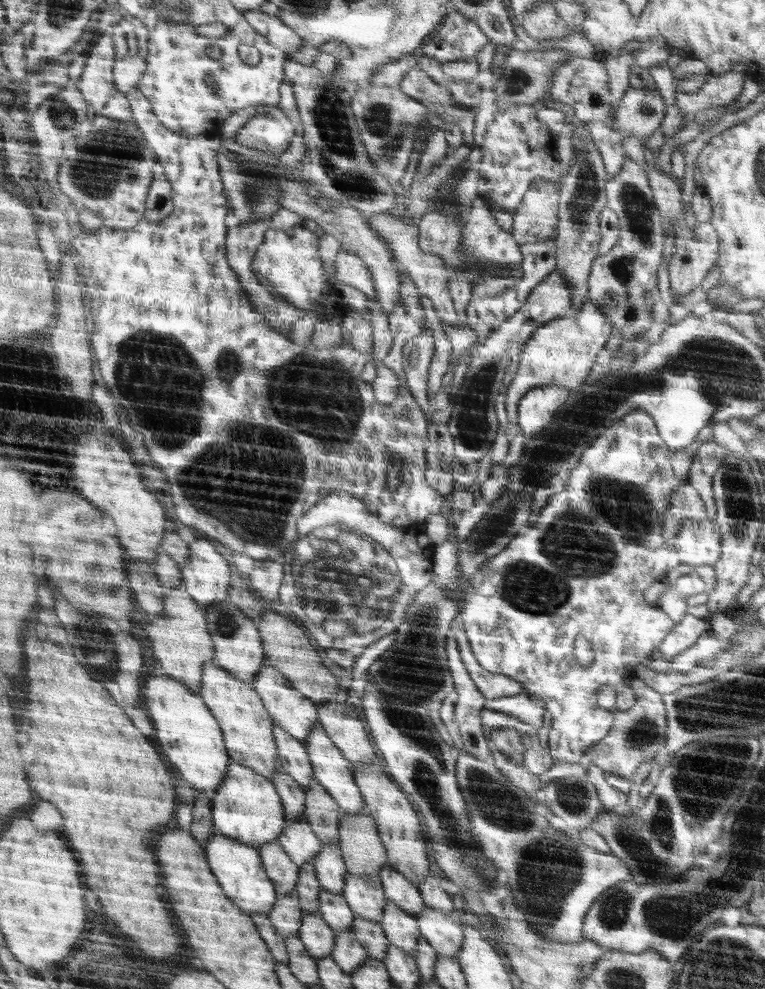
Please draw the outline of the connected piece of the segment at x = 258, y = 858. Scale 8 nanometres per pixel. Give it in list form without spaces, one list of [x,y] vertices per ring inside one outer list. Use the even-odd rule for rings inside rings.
[[[214,835],[212,842],[206,847],[209,863],[224,887],[226,894],[236,902],[236,906],[244,906],[248,914],[266,915],[270,912],[274,901],[278,900],[275,883],[271,881],[264,870],[262,856],[259,850],[240,844],[228,835]]]

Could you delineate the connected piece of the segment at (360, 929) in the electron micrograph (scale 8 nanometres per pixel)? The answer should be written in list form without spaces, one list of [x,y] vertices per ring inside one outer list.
[[[354,914],[351,932],[355,939],[366,949],[370,957],[382,961],[388,950],[389,940],[380,924]]]

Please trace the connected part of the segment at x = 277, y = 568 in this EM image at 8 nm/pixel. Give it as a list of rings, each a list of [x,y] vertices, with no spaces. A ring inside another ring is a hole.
[[[255,560],[254,569],[250,572],[248,586],[254,591],[260,594],[260,597],[266,598],[266,600],[276,600],[278,598],[278,588],[280,588],[283,581],[282,576],[284,570],[282,570],[282,560]]]

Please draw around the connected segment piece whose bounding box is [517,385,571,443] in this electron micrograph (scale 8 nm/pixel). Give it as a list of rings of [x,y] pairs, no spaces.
[[[558,385],[536,387],[520,400],[517,426],[526,442],[535,440],[554,420],[554,414],[567,402],[570,390]]]

